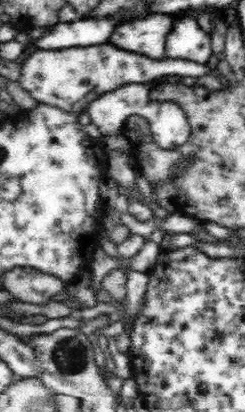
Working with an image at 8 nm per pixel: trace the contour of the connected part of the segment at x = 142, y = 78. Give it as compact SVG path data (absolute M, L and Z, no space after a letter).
M112 43L63 50L33 50L21 64L19 85L37 102L49 103L79 117L97 97L129 83L146 83L163 76L216 76L208 63L169 58L154 60L139 53L117 49Z

